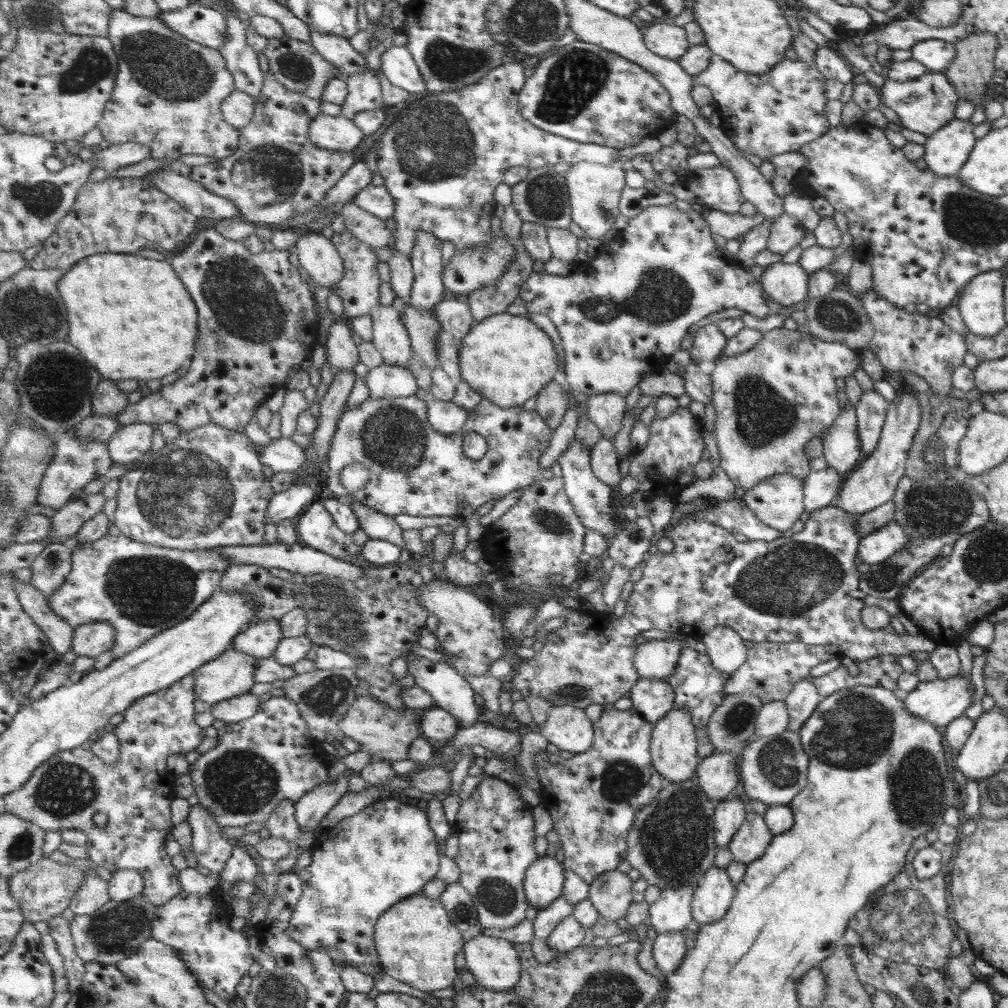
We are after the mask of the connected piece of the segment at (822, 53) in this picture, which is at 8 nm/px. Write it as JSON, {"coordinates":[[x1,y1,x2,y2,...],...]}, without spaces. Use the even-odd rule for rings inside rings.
{"coordinates":[[834,46,825,48,818,47,813,57,813,65,829,80,836,80,843,84,857,80,853,68,839,55,834,49]]}

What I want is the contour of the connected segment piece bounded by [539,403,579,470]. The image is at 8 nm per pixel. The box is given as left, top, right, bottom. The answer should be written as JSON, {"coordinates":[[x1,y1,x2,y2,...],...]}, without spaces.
{"coordinates":[[577,403,571,407,564,416,559,428,554,430,554,437,551,439,550,448,545,450,543,457,539,458,539,468,552,469,553,464,570,449,572,440,576,439,576,430,579,424,579,408]]}

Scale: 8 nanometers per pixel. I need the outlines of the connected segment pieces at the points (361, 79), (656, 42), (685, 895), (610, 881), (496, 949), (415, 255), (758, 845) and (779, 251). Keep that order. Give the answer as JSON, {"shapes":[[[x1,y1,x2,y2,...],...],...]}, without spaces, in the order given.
{"shapes":[[[369,66,358,75,345,77,349,94,343,107,343,116,353,120,359,113,381,109,384,94,376,72]],[[671,23,650,25,643,29,647,47,665,59,678,61,691,48,686,30]],[[685,885,678,889,664,890,657,900,650,904,650,919,647,925,651,925,657,935,685,930,689,922,693,922,694,887]],[[610,870,597,877,590,885,588,899,605,919,615,921,626,918,635,901,631,894,633,880,627,873]],[[482,933,466,942,463,953,466,969,484,988,513,990,522,978,521,955,517,946,507,939]],[[418,230,415,236,416,245,411,255,414,285,409,301,422,310,432,310,448,294,441,256,443,240,424,230]],[[750,811,745,813,743,822,726,848,731,852,732,860,746,865,763,854,771,837,772,834,766,827,763,817]],[[781,213,770,224,766,248,773,254,783,256,785,252,803,240,805,230,806,228,797,218]]]}

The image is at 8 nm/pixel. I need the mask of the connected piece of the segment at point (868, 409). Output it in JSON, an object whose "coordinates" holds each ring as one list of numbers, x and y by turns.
{"coordinates":[[875,390,862,391,853,405,856,418,856,433,860,442,861,456,871,454,877,444,883,426,886,402]]}

